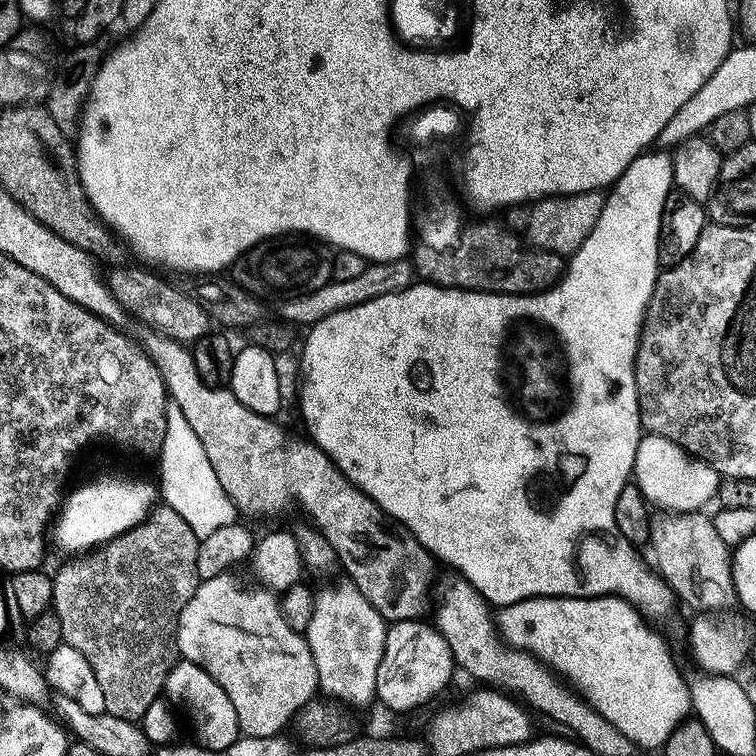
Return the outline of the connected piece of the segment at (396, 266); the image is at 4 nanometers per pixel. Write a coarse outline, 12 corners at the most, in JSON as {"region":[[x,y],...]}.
{"region":[[411,259],[369,263],[352,281],[333,280],[289,297],[281,317],[311,326],[362,302],[401,292]]}

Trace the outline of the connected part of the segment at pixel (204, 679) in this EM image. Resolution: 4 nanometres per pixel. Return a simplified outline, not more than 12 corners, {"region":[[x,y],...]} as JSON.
{"region":[[179,659],[165,697],[184,708],[202,748],[241,736],[226,692],[196,663]]}

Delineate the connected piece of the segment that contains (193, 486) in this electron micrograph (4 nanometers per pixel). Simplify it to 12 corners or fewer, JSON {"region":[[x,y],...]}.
{"region":[[178,406],[158,490],[200,539],[238,513]]}

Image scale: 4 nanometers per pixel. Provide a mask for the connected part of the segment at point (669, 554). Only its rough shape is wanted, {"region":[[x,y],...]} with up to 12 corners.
{"region":[[703,511],[653,515],[655,571],[701,613],[737,603],[730,546]]}

